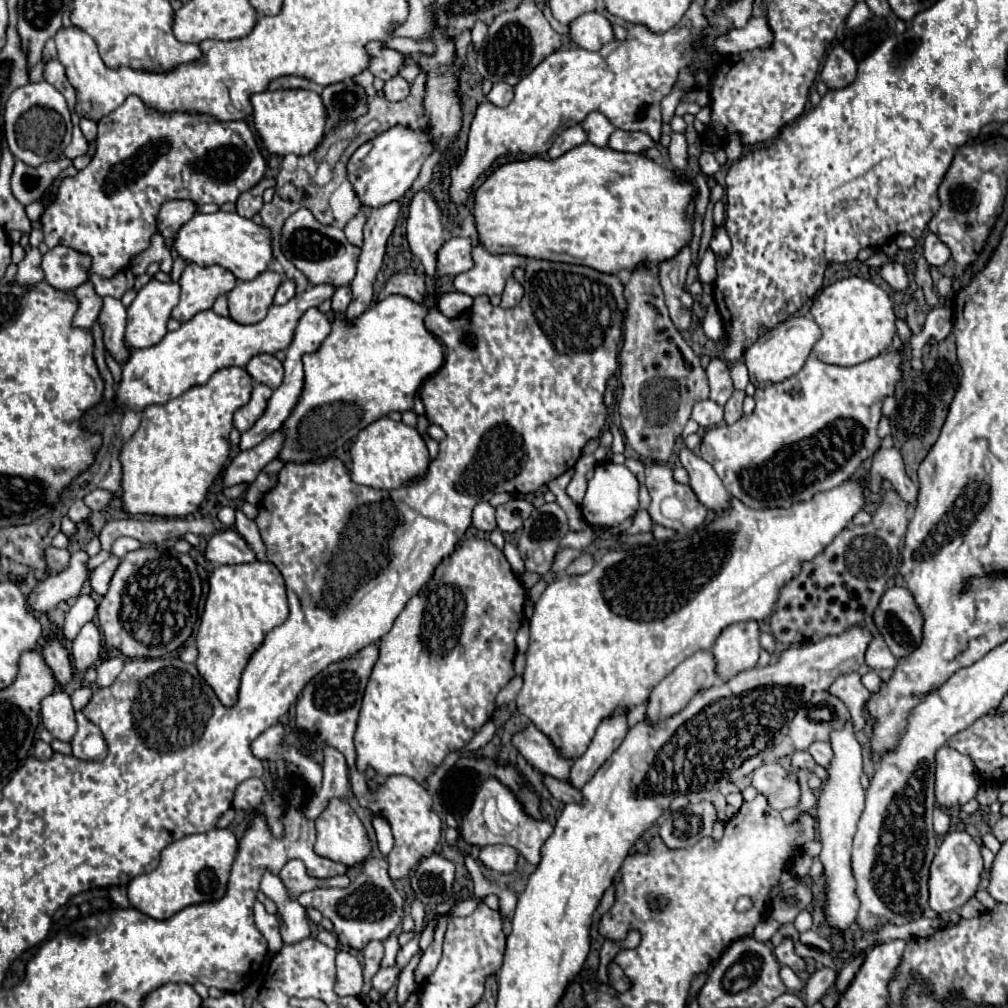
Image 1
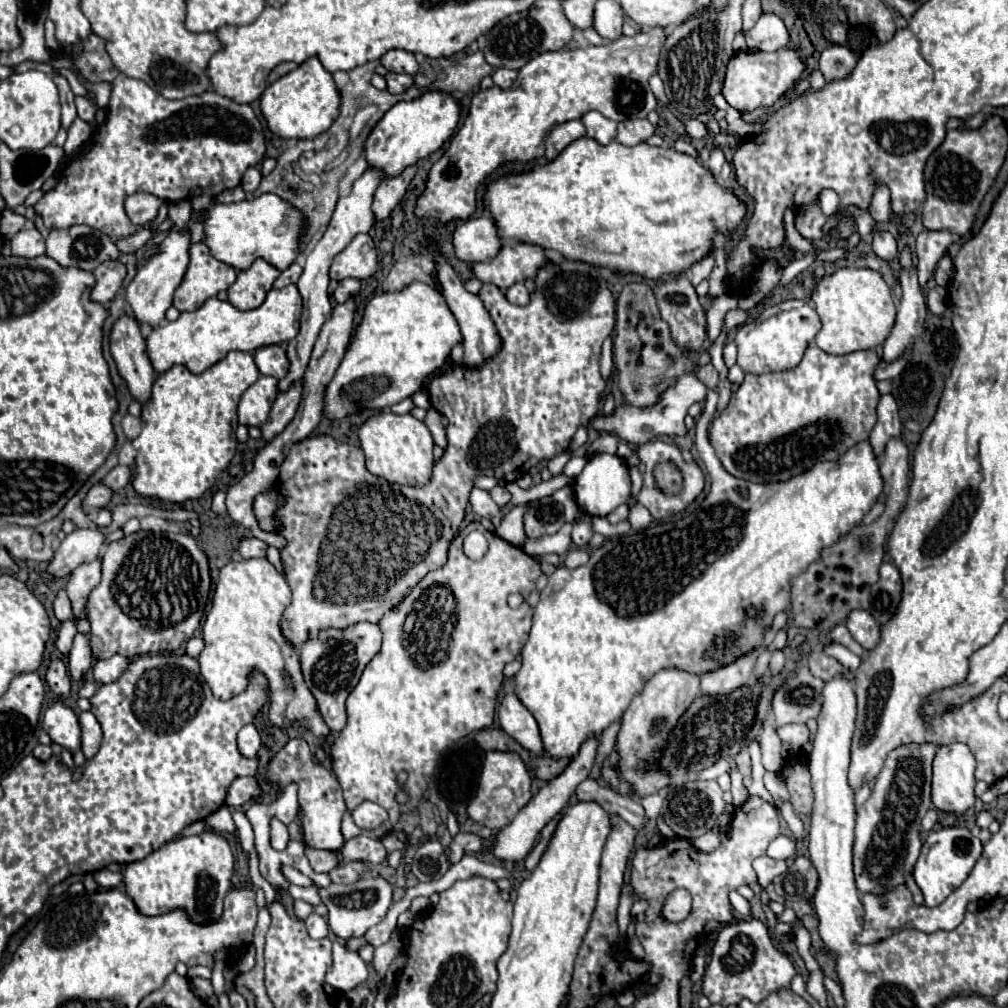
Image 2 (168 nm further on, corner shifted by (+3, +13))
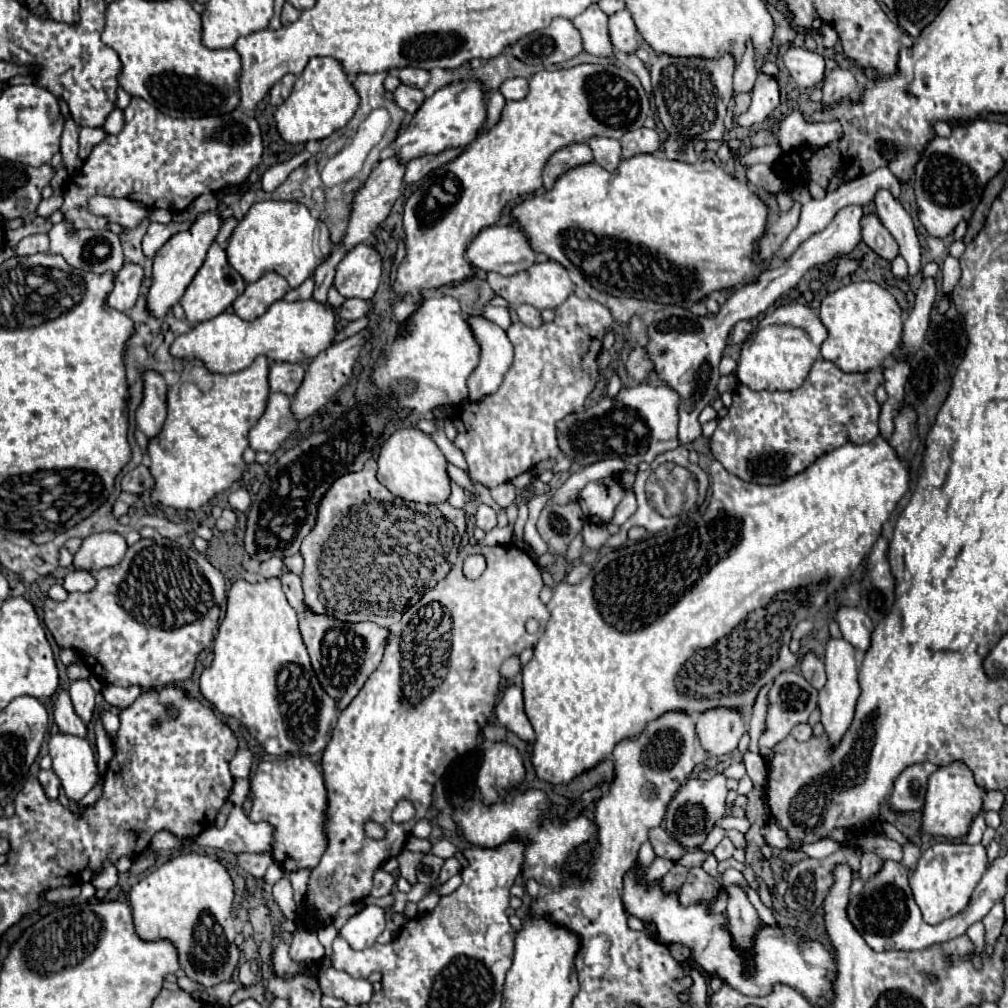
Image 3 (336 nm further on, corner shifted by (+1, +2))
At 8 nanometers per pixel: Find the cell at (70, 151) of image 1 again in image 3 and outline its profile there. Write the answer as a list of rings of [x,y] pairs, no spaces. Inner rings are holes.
[[[82,127],[80,129],[80,151],[78,151],[78,157],[84,161],[90,155],[90,151],[94,149],[94,145],[98,145],[104,137],[106,137],[106,133],[102,129]]]

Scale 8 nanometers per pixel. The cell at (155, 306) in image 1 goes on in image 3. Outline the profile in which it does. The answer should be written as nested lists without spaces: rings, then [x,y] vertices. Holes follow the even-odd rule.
[[[218,211],[202,213],[194,219],[194,225],[188,231],[172,235],[164,247],[154,257],[154,269],[152,269],[152,285],[146,295],[146,311],[152,317],[166,317],[166,313],[182,299],[182,293],[186,291],[186,285],[194,279],[194,273],[202,267],[202,261],[206,257],[208,247],[212,245],[216,233],[220,227]]]

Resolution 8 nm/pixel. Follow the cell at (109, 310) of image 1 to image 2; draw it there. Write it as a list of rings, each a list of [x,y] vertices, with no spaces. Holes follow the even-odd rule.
[[[118,318],[110,334],[110,352],[118,364],[122,378],[128,382],[130,394],[140,402],[148,402],[156,370],[146,354],[146,340],[134,318]]]

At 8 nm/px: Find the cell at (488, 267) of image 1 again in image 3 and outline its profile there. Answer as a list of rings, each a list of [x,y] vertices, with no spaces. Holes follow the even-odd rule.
[[[556,261],[534,263],[528,271],[514,273],[510,277],[502,277],[498,273],[488,273],[488,283],[496,295],[504,297],[512,305],[528,303],[528,305],[534,305],[536,309],[556,309],[560,303],[566,301],[566,297],[570,293],[574,293],[574,283],[570,281],[568,271]]]

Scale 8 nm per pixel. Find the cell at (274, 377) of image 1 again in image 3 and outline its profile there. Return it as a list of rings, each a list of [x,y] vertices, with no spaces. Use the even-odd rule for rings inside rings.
[[[272,363],[268,373],[270,391],[280,391],[288,397],[296,393],[304,377],[304,367],[296,363]]]

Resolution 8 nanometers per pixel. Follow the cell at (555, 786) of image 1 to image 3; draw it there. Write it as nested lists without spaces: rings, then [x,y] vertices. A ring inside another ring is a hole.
[[[654,827],[654,829],[650,829],[648,837],[650,837],[648,841],[652,843],[654,853],[658,857],[666,857],[666,859],[672,859],[672,861],[676,861],[678,857],[682,857],[682,847],[664,829]]]

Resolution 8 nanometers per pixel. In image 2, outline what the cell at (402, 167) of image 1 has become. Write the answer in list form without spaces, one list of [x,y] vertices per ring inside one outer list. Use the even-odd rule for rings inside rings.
[[[430,90],[416,100],[398,102],[374,126],[366,140],[366,160],[370,166],[380,166],[386,176],[400,174],[406,166],[416,164],[436,152],[456,130],[460,120],[460,102],[442,90]]]

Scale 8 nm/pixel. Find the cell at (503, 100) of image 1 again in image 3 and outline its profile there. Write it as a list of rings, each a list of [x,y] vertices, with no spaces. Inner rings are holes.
[[[520,77],[508,79],[508,81],[502,83],[500,93],[504,95],[504,99],[522,99],[528,93],[528,81],[520,79]]]

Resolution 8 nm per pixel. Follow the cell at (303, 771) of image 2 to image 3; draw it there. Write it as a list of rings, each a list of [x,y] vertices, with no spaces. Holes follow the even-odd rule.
[[[288,755],[274,761],[262,761],[250,777],[252,821],[268,821],[276,827],[272,855],[284,871],[314,869],[326,851],[326,809],[328,793],[324,777],[308,755]]]

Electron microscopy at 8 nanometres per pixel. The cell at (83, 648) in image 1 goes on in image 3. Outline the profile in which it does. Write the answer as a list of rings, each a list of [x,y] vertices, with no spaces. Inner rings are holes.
[[[76,679],[70,683],[70,697],[74,703],[76,713],[84,723],[92,721],[92,711],[94,711],[94,689],[86,679]]]

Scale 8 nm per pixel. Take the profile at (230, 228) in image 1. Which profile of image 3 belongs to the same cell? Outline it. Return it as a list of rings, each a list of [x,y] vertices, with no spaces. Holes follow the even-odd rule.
[[[262,201],[250,207],[242,221],[234,227],[226,257],[228,265],[242,275],[246,283],[258,281],[264,273],[274,271],[282,275],[294,289],[314,273],[314,267],[330,255],[330,239],[326,225],[312,217],[310,211],[294,201]]]

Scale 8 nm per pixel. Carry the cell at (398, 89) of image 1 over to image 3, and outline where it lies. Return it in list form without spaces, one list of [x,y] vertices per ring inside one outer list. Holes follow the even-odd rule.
[[[400,85],[396,91],[394,91],[394,101],[404,109],[408,111],[410,115],[414,115],[418,111],[418,107],[422,105],[424,101],[424,93],[416,87],[408,87],[408,85]]]

